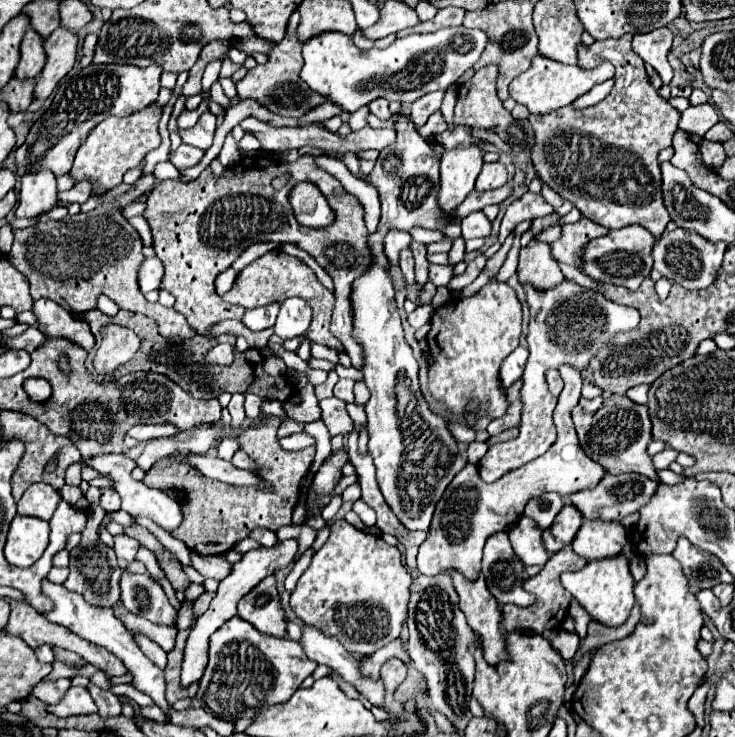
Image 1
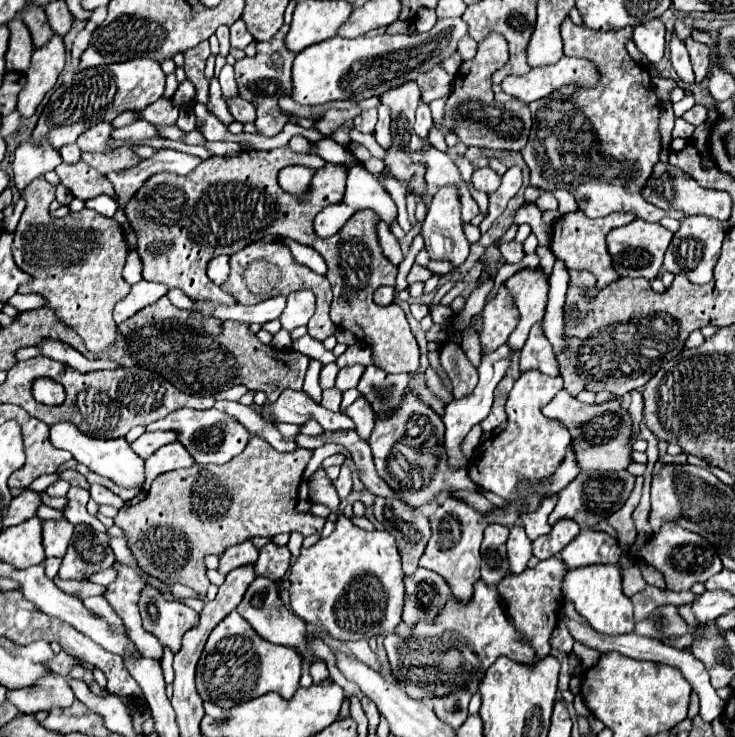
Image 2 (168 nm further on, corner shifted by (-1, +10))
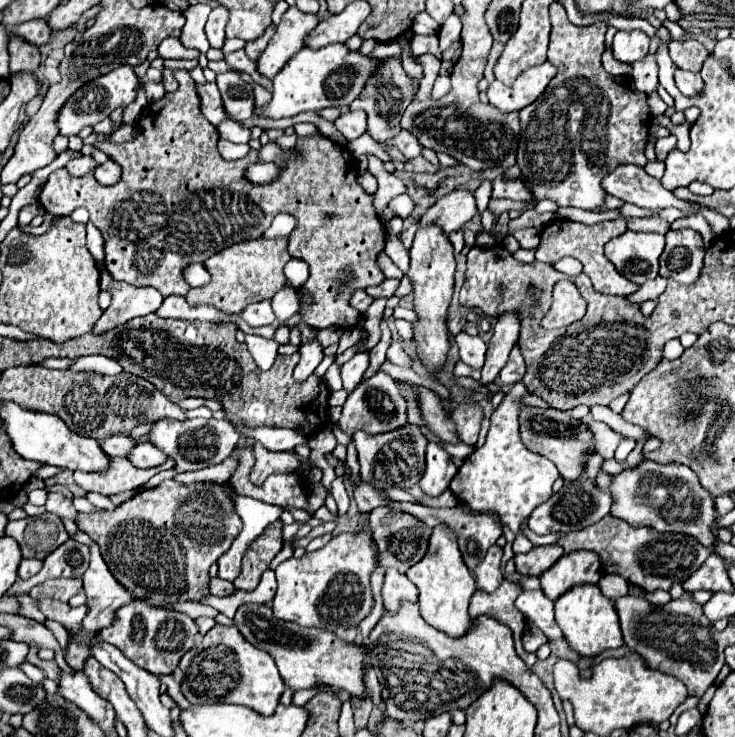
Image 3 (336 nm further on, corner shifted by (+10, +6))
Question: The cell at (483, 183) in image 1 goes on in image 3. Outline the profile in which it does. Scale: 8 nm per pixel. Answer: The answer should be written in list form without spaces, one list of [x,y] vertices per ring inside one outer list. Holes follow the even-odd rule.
[[[455,189],[427,209],[427,213],[421,217],[421,227],[439,225],[441,231],[449,235],[451,231],[461,229],[475,213],[477,207],[473,193],[465,189]]]

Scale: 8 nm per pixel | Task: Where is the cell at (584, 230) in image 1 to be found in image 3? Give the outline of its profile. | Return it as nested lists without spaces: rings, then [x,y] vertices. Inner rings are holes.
[[[557,219],[541,231],[541,243],[539,243],[535,257],[541,263],[555,263],[561,257],[575,257],[583,263],[583,271],[591,279],[595,291],[607,293],[607,295],[617,295],[617,297],[629,297],[631,293],[635,293],[639,289],[639,285],[631,283],[623,275],[619,275],[619,271],[613,265],[609,265],[609,259],[603,255],[603,245],[607,241],[611,241],[613,237],[623,235],[625,231],[627,231],[627,219],[601,221],[597,225],[583,225],[583,223],[575,223],[575,221]]]

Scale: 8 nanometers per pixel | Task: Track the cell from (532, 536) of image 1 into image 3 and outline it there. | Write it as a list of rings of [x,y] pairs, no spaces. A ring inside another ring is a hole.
[[[493,545],[485,559],[473,569],[473,577],[477,581],[477,589],[485,591],[485,593],[493,593],[497,589],[497,585],[501,585],[503,577],[501,577],[501,555],[503,551]]]

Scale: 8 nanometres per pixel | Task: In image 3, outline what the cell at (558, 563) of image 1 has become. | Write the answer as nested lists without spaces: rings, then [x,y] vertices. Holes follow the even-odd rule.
[[[503,581],[493,593],[475,591],[471,597],[471,603],[469,603],[469,611],[471,611],[471,619],[487,615],[487,617],[493,617],[493,619],[501,621],[503,625],[507,625],[513,631],[517,655],[531,669],[533,663],[537,661],[537,657],[533,653],[525,653],[525,649],[521,645],[521,633],[525,629],[525,617],[513,605],[517,593],[521,593],[521,587],[517,583],[511,583],[511,581]]]

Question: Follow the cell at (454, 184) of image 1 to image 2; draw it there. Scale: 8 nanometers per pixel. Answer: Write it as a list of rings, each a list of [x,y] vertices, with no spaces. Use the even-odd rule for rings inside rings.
[[[444,185],[436,191],[432,197],[432,203],[428,207],[428,215],[422,223],[422,235],[426,241],[426,251],[432,259],[448,259],[458,267],[468,257],[468,241],[464,237],[462,221],[460,221],[460,187],[456,185]]]

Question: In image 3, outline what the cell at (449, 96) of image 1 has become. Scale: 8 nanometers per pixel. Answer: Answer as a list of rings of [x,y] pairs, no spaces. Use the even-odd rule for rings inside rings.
[[[451,13],[447,17],[447,21],[441,25],[439,29],[439,43],[441,43],[441,51],[445,51],[445,47],[449,47],[457,37],[461,35],[461,19]]]

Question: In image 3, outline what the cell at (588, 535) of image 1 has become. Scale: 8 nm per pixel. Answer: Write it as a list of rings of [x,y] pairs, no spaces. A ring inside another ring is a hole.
[[[569,553],[563,555],[553,569],[547,569],[539,581],[541,591],[551,601],[557,601],[563,593],[577,585],[597,585],[601,579],[601,565],[595,553]]]

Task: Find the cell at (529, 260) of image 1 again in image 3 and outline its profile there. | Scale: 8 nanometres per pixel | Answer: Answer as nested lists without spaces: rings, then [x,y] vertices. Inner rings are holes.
[[[503,313],[493,327],[493,337],[487,349],[487,359],[481,369],[481,379],[479,379],[481,385],[489,385],[497,379],[499,371],[507,363],[509,351],[517,343],[517,337],[519,337],[517,313]]]

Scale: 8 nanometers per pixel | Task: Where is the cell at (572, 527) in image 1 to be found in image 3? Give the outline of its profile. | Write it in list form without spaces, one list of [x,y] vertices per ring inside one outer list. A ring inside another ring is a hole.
[[[547,545],[547,547],[535,547],[529,553],[519,553],[513,559],[515,559],[515,565],[517,565],[517,573],[539,577],[561,555],[563,553],[561,553],[561,549],[557,549],[557,545]]]

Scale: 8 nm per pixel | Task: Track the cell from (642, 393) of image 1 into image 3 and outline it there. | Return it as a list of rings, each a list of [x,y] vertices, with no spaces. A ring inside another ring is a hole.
[[[599,453],[591,455],[591,459],[589,459],[587,465],[585,465],[585,477],[587,477],[587,479],[595,479],[595,475],[597,475],[599,469],[601,469],[601,463],[603,463],[603,457],[601,457]]]

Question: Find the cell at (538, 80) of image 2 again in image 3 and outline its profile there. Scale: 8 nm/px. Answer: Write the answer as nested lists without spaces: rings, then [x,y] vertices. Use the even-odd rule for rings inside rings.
[[[545,61],[541,65],[525,69],[511,87],[501,85],[499,81],[493,81],[487,89],[487,97],[489,97],[489,103],[497,107],[501,113],[521,111],[545,91],[551,79],[553,79],[553,65]]]

